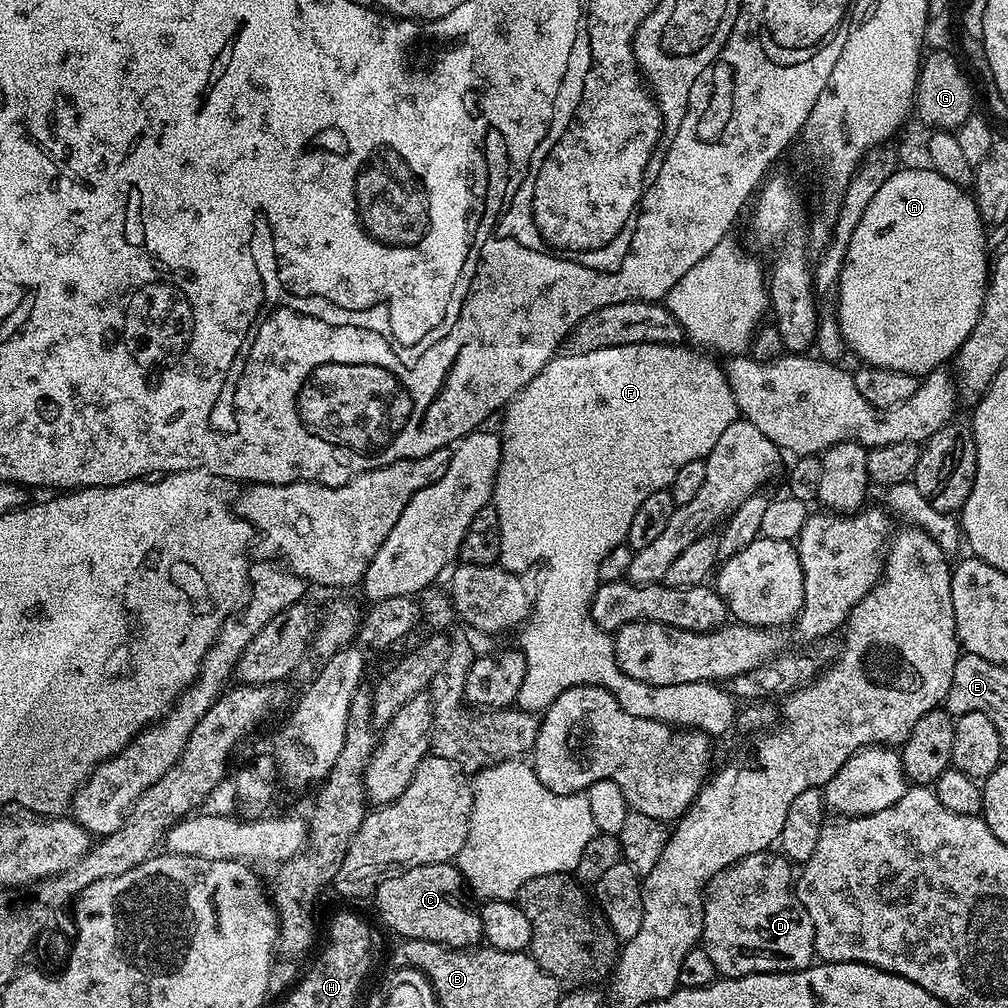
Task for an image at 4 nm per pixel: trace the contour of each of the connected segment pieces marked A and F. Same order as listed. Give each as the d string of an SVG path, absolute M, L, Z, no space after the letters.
M904 166L890 174L886 182L879 187L874 198L870 199L866 210L863 211L858 226L854 226L854 234L850 237L850 246L846 250L840 281L836 287L834 315L840 323L840 338L844 342L845 349L849 353L853 352L865 365L895 372L908 372L912 376L923 377L929 372L943 369L944 363L947 360L949 363L955 357L962 342L966 342L966 338L970 338L970 330L974 330L974 326L978 322L980 311L984 305L984 292L988 289L990 249L986 225L984 219L978 214L976 201L969 193L967 196L964 192L967 191L961 185L950 182L950 178L942 178L942 174L938 174L933 168L927 166L905 168Z
M627 344L626 346L610 346L606 350L590 350L590 354L557 354L552 361L545 366L534 379L516 395L503 409L504 432L500 436L502 446L502 458L498 466L496 484L492 487L491 503L495 505L498 522L500 524L501 548L499 556L499 567L508 572L524 574L527 568L535 564L548 564L548 577L545 578L544 600L537 599L534 607L519 633L520 644L528 669L524 679L525 689L531 688L552 688L551 690L563 690L593 684L599 688L609 690L619 689L622 673L612 645L612 636L602 631L592 621L592 600L596 597L596 590L601 582L598 578L598 566L602 566L602 558L614 550L614 546L625 543L630 530L630 521L638 511L638 506L650 498L650 494L658 494L671 489L674 482L674 474L686 466L686 462L704 460L714 450L718 438L738 419L734 394L728 385L728 378L723 367L720 368L712 360L691 352L685 346L675 344Z

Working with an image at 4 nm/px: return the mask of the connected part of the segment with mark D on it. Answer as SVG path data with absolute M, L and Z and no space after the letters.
M772 850L759 852L719 872L704 892L704 929L700 938L706 954L710 954L710 962L714 962L717 973L724 978L811 968L816 956L814 922L810 922L810 914L806 914L796 897L794 868L788 857Z

